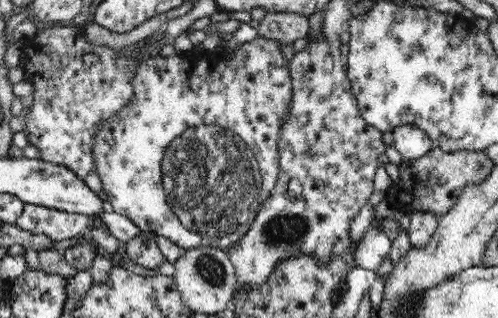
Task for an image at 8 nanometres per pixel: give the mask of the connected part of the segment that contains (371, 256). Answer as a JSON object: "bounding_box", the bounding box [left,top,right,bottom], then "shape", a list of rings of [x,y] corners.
{"bounding_box":[354,220,392,271],"shape":[[[375,220],[366,237],[358,245],[354,245],[357,265],[368,271],[378,271],[378,267],[390,254],[392,243],[383,230],[379,230]]]}

